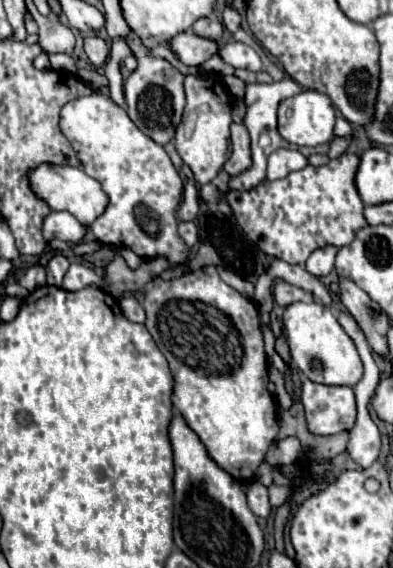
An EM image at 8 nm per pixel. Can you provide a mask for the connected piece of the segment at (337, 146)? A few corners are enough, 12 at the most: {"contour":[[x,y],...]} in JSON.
{"contour":[[334,137],[330,143],[330,159],[346,151],[348,139]]}

